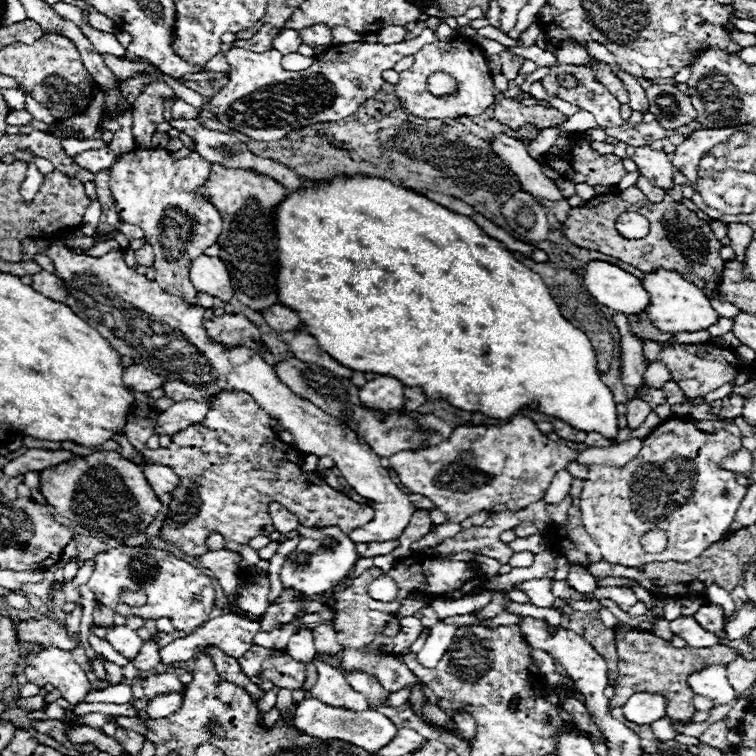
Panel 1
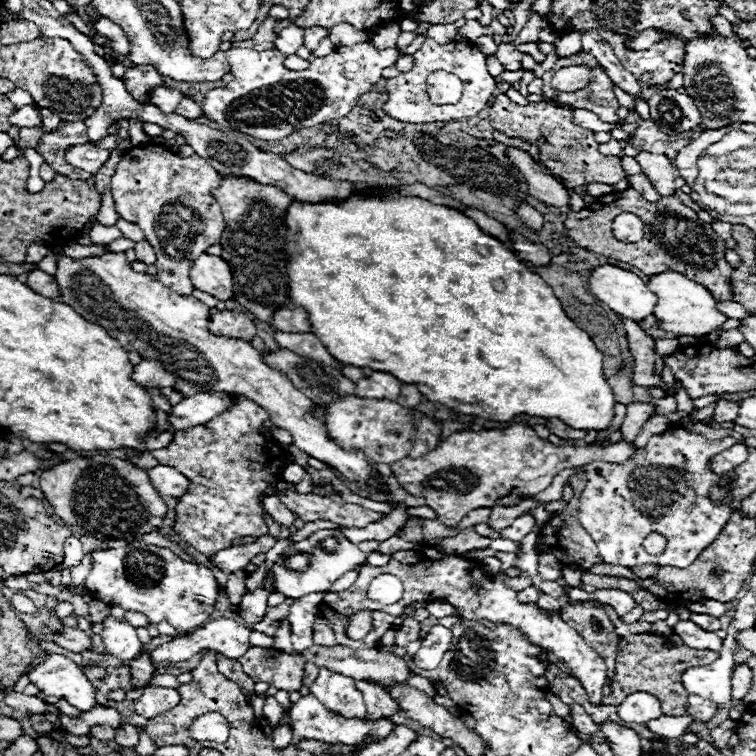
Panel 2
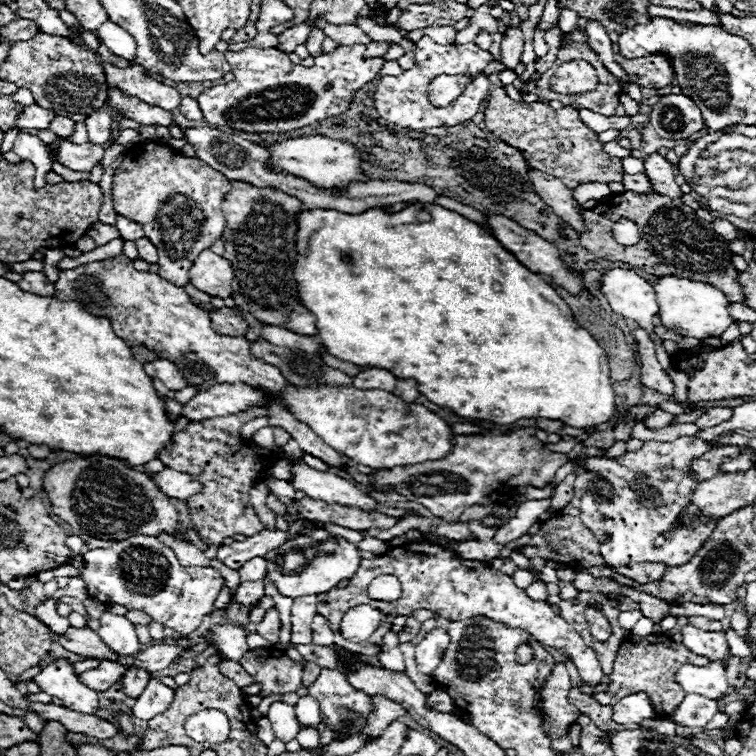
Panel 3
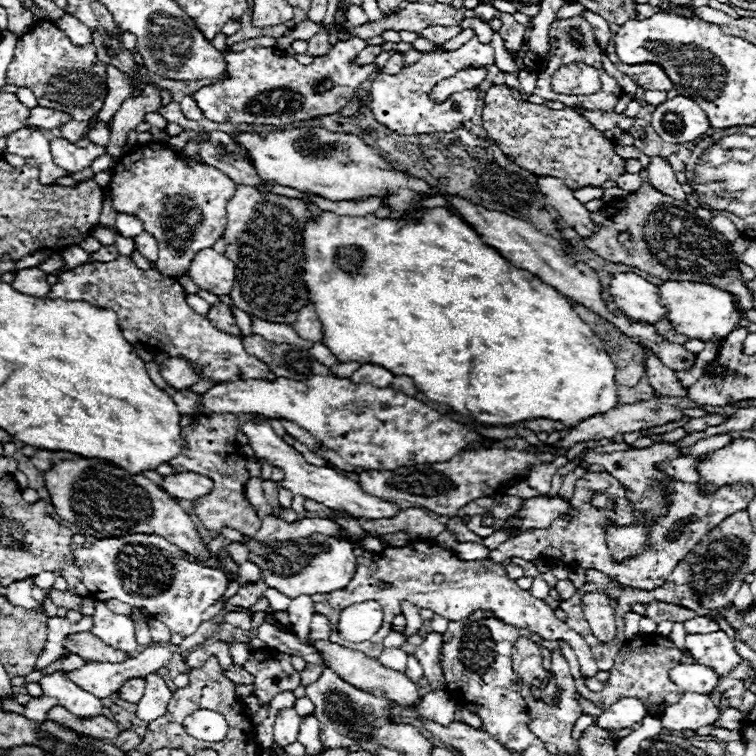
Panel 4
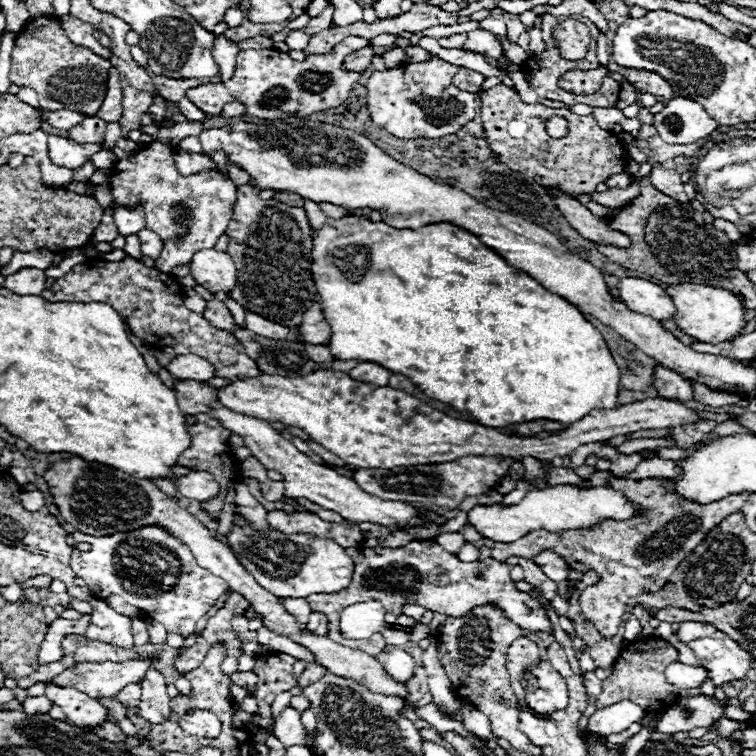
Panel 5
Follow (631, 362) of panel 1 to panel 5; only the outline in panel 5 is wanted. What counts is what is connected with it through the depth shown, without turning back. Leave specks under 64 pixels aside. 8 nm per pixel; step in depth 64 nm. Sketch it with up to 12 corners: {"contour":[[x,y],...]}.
{"contour":[[654,368],[662,398],[692,400],[692,386],[674,370]]}

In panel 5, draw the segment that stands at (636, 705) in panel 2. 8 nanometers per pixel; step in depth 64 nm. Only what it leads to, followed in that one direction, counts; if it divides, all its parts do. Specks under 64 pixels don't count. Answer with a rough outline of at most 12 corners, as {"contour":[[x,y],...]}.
{"contour":[[622,700],[590,716],[588,732],[618,734],[640,722],[644,708]]}

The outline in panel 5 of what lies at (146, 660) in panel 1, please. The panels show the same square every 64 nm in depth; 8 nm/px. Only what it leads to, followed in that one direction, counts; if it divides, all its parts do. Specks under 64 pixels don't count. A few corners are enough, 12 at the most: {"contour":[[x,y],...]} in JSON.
{"contour":[[128,684],[118,692],[118,702],[138,706],[142,688]]}

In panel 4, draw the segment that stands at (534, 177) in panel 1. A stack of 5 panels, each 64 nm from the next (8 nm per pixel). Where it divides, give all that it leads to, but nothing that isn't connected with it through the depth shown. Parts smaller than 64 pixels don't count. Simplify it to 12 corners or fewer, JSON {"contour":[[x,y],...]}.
{"contour":[[536,176],[546,202],[582,238],[594,232],[588,210],[558,178]]}

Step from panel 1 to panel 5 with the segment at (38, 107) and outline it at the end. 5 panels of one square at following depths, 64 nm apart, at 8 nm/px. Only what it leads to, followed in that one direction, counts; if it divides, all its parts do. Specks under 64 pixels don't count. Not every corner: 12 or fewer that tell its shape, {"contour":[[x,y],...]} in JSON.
{"contour":[[92,116],[70,128],[74,142],[102,142],[106,122]]}

